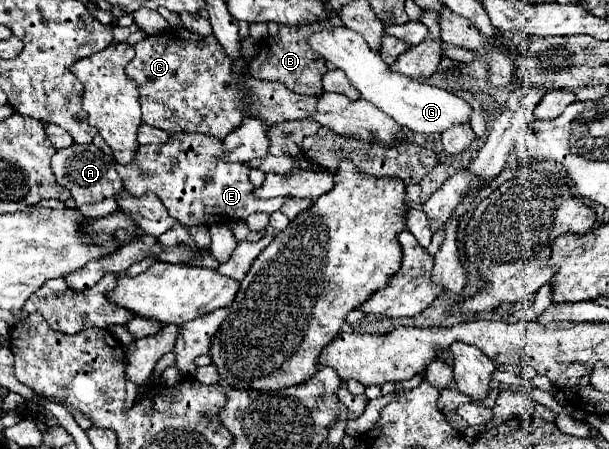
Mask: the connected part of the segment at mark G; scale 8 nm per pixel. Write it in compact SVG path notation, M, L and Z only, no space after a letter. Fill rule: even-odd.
M344 26L328 28L328 30L312 34L308 44L314 52L318 52L326 60L330 60L336 68L344 70L344 74L348 76L348 80L352 82L352 86L360 92L360 96L364 100L378 106L382 112L386 112L390 118L394 118L400 126L408 128L410 132L436 136L436 134L442 134L452 124L470 122L472 106L466 100L462 100L442 88L430 86L426 82L420 82L416 78L410 78L410 76L390 70L390 66L384 64L384 60L380 56L376 56L376 52L372 52L368 48L366 40L354 30L348 30Z

